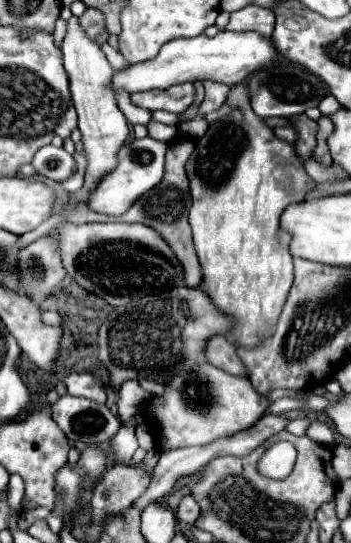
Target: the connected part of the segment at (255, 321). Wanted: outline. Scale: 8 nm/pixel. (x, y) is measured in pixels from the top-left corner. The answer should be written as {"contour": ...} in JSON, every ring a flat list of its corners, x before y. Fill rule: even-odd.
{"contour":[[234,84,226,104,232,108,232,112,218,122,210,122,206,134,198,138,196,148,186,164,192,194,190,226,204,270,202,290,212,296,214,304,224,314,236,320,232,340,240,346,256,346,262,342,262,338,272,334,292,286,292,254,288,252,290,234,280,230,280,216,286,206,304,202,308,198,314,180,306,174,294,146,280,142,274,130,252,112,246,84]]}

